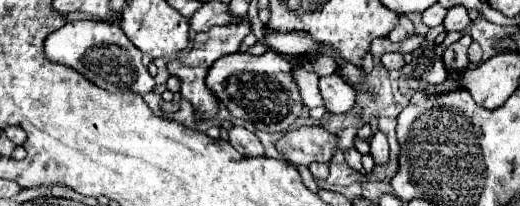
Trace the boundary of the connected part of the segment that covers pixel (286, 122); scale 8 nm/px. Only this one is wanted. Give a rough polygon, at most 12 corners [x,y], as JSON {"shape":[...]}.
{"shape":[[229,54],[207,84],[227,110],[269,132],[303,112],[291,64]]}

